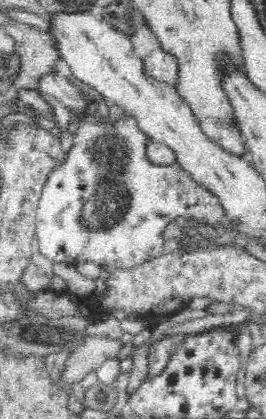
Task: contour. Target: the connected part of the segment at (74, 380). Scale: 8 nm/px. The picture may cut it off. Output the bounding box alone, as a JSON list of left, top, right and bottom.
[62,335,124,387]

